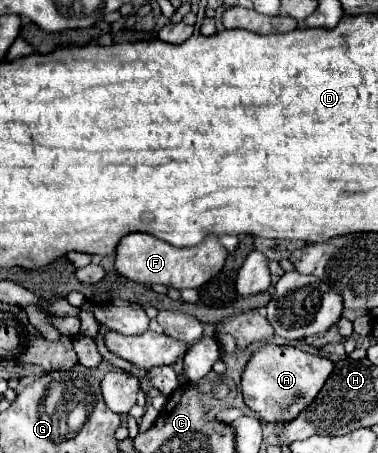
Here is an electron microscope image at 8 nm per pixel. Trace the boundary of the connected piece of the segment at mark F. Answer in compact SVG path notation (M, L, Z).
M132 232L126 234L118 248L116 248L116 270L118 274L134 280L134 282L142 282L142 284L164 284L164 286L172 286L172 288L200 288L202 284L206 284L210 278L214 278L224 262L228 258L228 250L218 242L216 234L206 236L204 242L190 246L190 248L176 248L168 242L162 242L158 238L154 238L152 234L142 234L142 232Z

